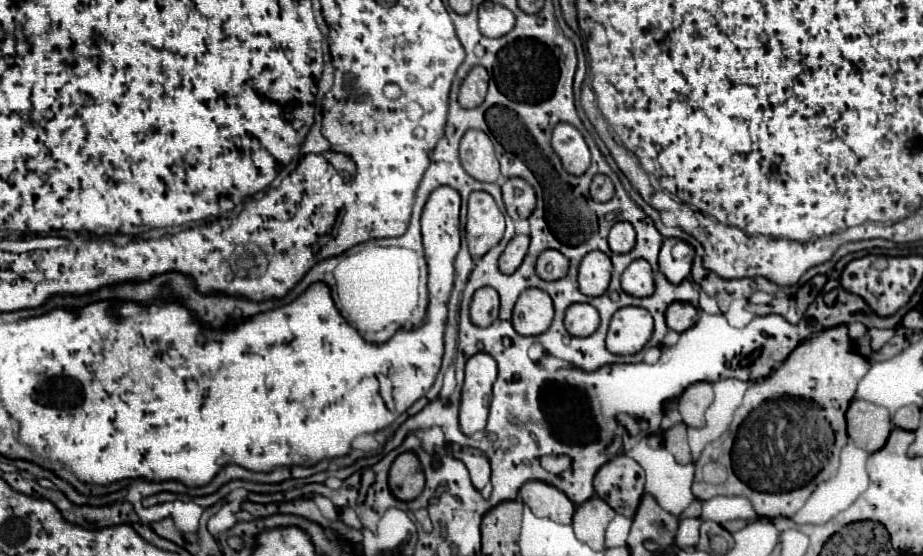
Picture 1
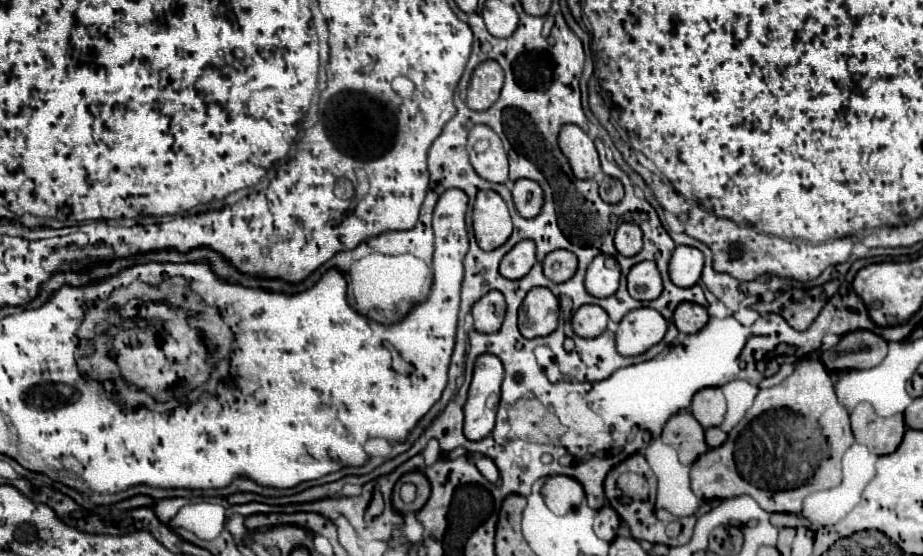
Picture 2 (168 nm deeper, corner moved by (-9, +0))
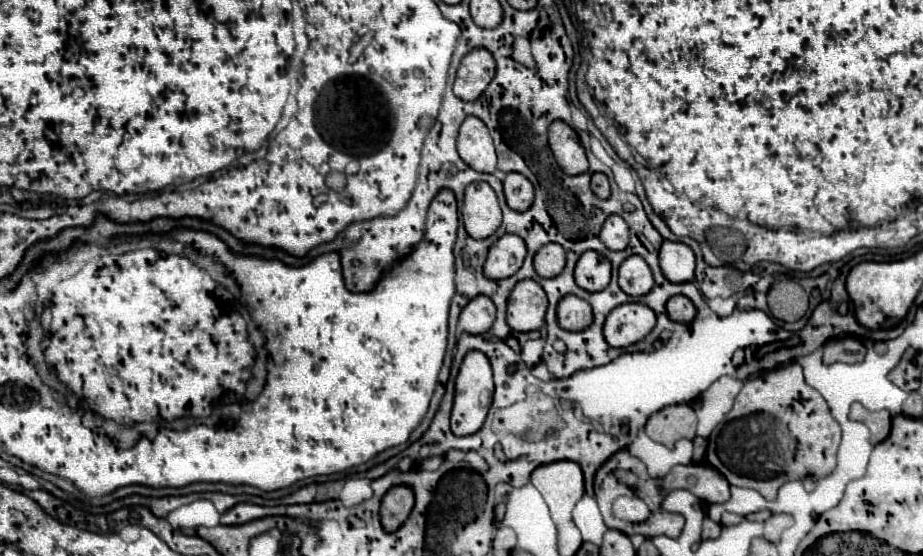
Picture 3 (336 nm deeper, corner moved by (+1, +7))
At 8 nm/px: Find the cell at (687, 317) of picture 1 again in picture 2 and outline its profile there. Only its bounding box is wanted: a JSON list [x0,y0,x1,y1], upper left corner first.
[673,302,709,334]

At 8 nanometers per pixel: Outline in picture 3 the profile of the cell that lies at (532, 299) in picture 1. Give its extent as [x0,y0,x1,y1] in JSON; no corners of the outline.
[507,279,547,331]

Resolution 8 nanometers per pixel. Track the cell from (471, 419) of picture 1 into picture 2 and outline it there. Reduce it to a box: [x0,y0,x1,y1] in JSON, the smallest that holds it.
[465,354,503,440]

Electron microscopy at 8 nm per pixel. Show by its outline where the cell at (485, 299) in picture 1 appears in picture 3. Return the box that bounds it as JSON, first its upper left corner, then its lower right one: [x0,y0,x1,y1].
[459,295,495,335]

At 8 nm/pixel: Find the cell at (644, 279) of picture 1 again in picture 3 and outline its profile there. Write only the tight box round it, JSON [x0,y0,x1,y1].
[619,255,653,295]

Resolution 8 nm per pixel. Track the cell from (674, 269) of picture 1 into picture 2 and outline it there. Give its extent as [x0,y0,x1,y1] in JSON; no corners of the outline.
[669,246,703,288]

